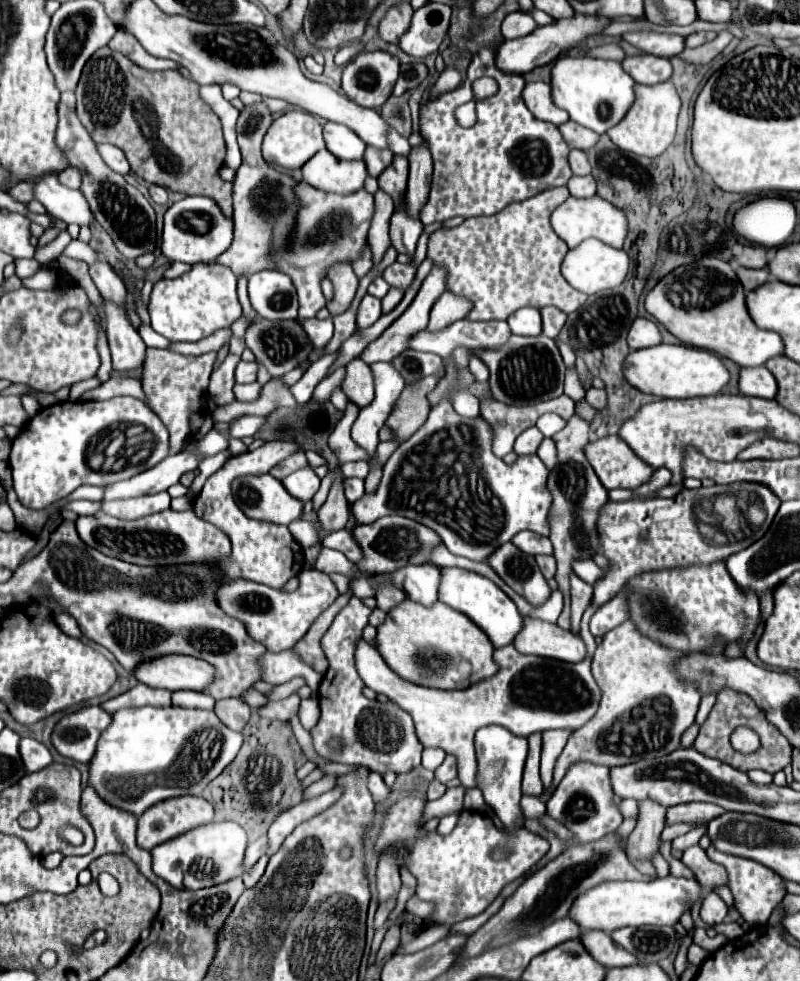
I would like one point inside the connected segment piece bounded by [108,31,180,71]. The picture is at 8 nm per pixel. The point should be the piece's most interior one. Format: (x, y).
(124, 42)

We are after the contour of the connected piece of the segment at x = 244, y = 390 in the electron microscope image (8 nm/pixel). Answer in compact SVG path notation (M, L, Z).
M248 383L248 385L234 385L234 395L238 401L242 403L252 403L260 397L260 391L262 391L262 385L260 383Z

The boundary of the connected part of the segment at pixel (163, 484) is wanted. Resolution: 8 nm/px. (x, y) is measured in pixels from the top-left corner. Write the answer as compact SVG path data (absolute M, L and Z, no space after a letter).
M182 451L180 455L170 455L164 459L164 463L158 463L156 467L152 467L140 475L134 475L132 479L108 485L104 501L166 491L170 485L178 483L182 473L194 471L194 469L198 469L198 457L194 453Z

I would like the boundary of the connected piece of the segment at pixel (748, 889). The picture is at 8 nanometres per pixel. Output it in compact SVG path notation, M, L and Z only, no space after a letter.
M714 847L706 849L706 855L714 861L714 863L720 863L726 867L728 871L728 887L732 889L734 893L734 899L736 899L736 909L738 911L744 911L740 913L742 919L746 923L750 923L752 927L758 927L758 925L764 925L770 917L770 913L774 911L774 907L784 899L784 881L780 875L776 875L774 871L770 871L768 867L756 863L756 861L750 861L750 859L740 859L740 857L734 857L734 855L726 855L726 853L720 853L716 851Z

